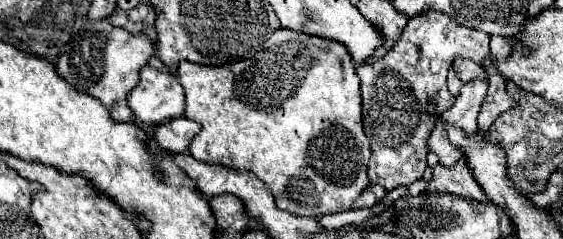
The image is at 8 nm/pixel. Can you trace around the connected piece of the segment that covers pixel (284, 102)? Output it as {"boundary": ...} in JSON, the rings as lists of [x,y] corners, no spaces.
{"boundary":[[[279,28],[271,34],[271,38],[261,48],[261,52],[257,52],[257,56],[253,56],[249,60],[241,60],[241,62],[231,64],[231,66],[201,66],[201,64],[183,60],[177,68],[177,80],[185,88],[185,98],[187,98],[185,118],[201,124],[201,132],[191,140],[191,148],[189,148],[193,158],[203,160],[203,162],[215,162],[215,164],[255,172],[271,188],[277,208],[293,212],[295,216],[309,216],[309,218],[317,218],[319,214],[343,212],[343,210],[351,208],[353,200],[369,184],[365,170],[367,170],[367,162],[369,162],[371,152],[369,152],[369,138],[365,136],[363,122],[361,122],[361,80],[357,76],[357,66],[353,64],[349,50],[341,42],[325,40],[321,36],[309,36],[309,34],[293,32],[287,28]]]}

